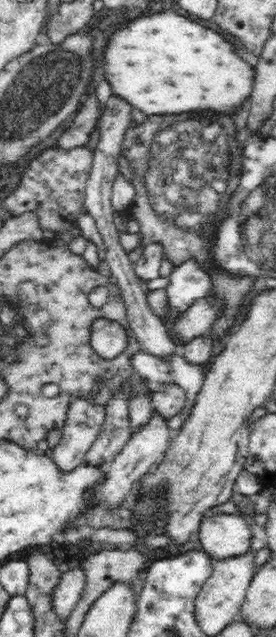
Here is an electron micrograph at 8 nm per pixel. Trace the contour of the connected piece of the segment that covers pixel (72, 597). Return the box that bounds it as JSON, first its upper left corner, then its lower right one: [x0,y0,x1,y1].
[52,568,85,620]

